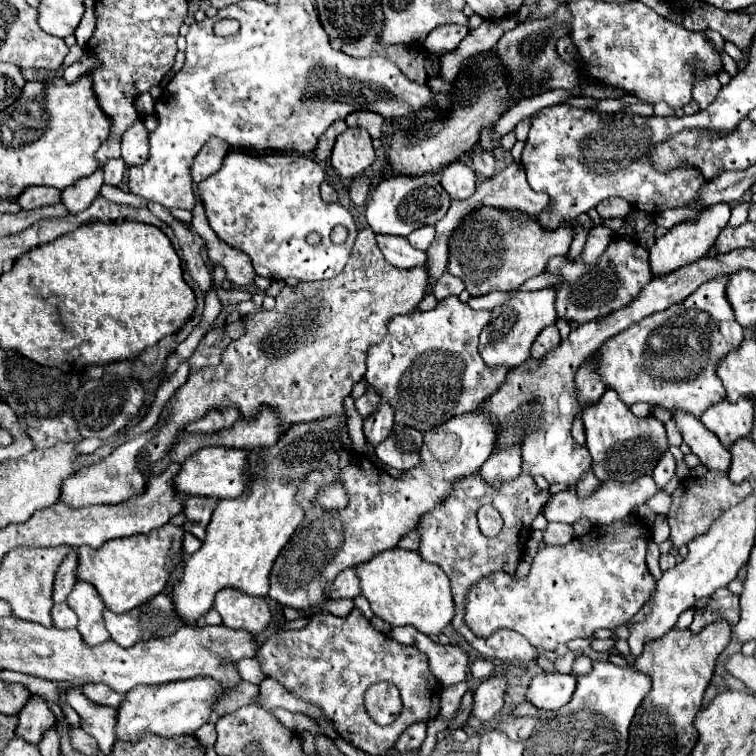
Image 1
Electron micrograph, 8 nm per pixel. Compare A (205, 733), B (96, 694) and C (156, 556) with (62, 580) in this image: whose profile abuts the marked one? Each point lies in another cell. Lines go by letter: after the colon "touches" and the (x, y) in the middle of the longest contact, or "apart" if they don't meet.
A: apart
B: apart
C: touches (77, 565)

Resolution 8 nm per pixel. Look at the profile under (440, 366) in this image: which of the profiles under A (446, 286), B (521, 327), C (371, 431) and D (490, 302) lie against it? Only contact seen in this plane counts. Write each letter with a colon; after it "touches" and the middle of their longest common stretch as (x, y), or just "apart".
A: touches (447, 297)
B: touches (479, 352)
C: touches (391, 407)
D: touches (477, 309)

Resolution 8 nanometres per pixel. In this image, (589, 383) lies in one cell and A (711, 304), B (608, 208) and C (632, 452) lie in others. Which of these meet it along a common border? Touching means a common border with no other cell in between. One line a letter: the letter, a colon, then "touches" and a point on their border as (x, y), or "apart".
A: touches (598, 373)
B: apart
C: touches (597, 400)

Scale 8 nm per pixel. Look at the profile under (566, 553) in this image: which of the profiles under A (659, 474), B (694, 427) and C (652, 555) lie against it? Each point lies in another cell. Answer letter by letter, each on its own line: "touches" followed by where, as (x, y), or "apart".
A: apart
B: apart
C: touches (646, 563)

